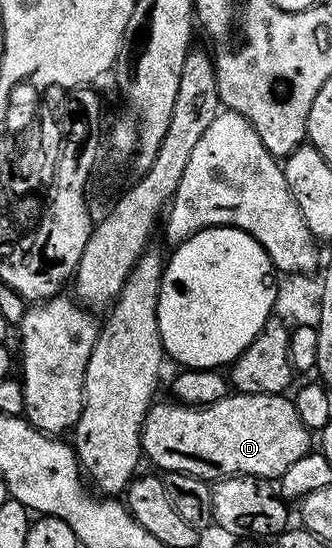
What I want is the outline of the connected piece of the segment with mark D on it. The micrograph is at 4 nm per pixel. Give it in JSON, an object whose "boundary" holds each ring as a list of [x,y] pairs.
{"boundary":[[[234,392],[219,403],[204,407],[183,405],[172,400],[160,401],[150,405],[149,414],[145,416],[141,428],[141,452],[165,473],[186,473],[202,479],[213,479],[218,475],[280,479],[291,463],[303,459],[311,451],[311,430],[300,419],[294,402],[279,393],[247,395]]]}

